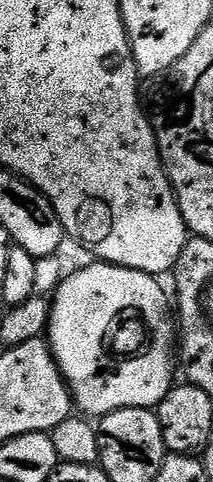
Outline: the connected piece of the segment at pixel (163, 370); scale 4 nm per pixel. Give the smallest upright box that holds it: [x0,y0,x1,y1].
[46,261,174,417]

